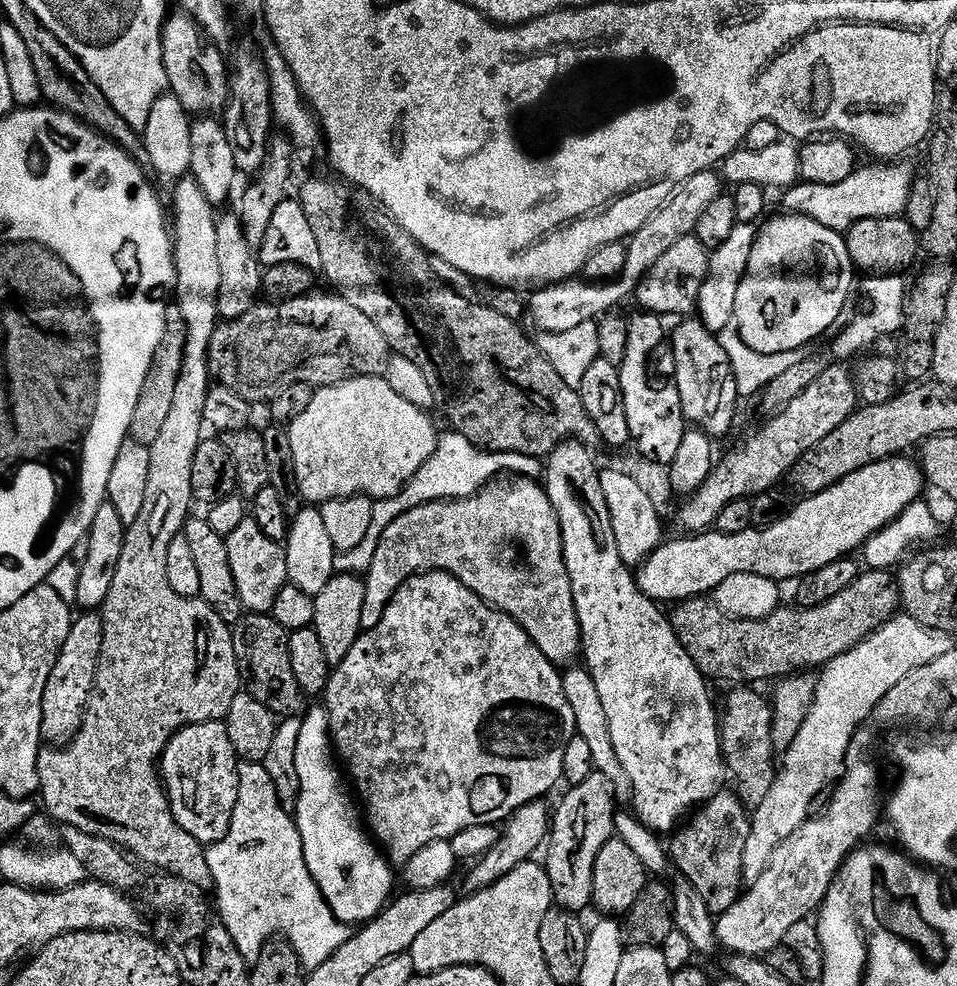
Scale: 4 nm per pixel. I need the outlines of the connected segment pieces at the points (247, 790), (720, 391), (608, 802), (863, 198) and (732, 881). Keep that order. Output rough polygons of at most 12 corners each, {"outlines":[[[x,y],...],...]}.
{"outlines":[[[263,763],[239,765],[206,852],[248,965],[269,940],[316,969],[348,941]],[[697,319],[671,329],[674,383],[709,438],[736,420],[730,358]],[[595,770],[551,813],[553,901],[592,903],[594,862],[613,839],[618,804]],[[904,162],[857,167],[834,186],[783,193],[795,215],[838,233],[907,209]],[[717,791],[671,837],[714,914],[740,901],[749,813]]]}

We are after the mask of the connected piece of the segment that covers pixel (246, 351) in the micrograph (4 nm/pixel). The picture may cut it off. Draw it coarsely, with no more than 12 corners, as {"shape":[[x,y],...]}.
{"shape":[[338,294],[221,323],[208,371],[241,394],[379,376],[382,330]]}

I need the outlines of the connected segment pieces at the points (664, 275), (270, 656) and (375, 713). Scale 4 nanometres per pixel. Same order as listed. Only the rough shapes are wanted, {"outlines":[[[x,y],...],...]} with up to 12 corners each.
{"outlines":[[[695,235],[654,262],[634,300],[654,316],[697,311],[710,256]],[[248,614],[234,639],[247,691],[292,718],[306,697],[288,629]],[[448,570],[331,669],[393,866],[561,783],[561,669]]]}

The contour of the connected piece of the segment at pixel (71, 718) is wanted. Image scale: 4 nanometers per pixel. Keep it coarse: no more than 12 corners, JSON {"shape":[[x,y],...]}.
{"shape":[[104,617],[73,619],[42,684],[40,735],[72,743],[84,722]]}

